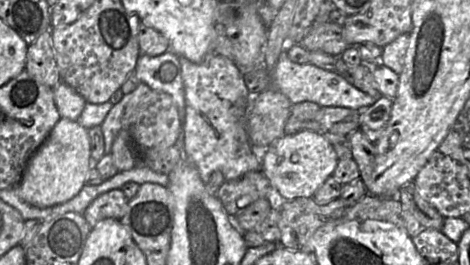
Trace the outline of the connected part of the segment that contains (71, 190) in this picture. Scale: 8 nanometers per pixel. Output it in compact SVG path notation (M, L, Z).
M61 118L47 139L27 161L17 194L21 200L38 208L65 203L75 197L85 185L91 168L88 130L78 121Z

